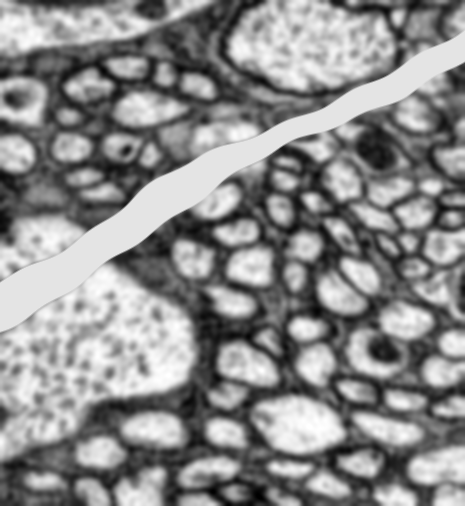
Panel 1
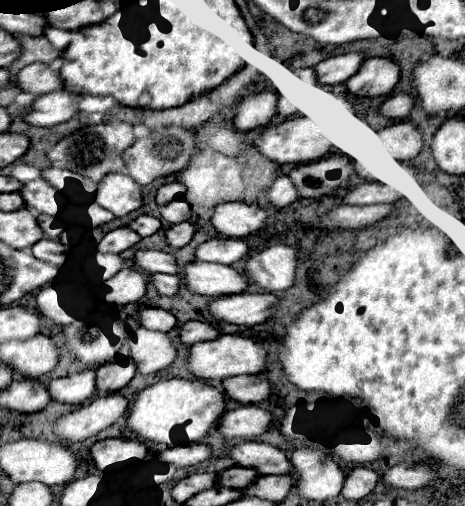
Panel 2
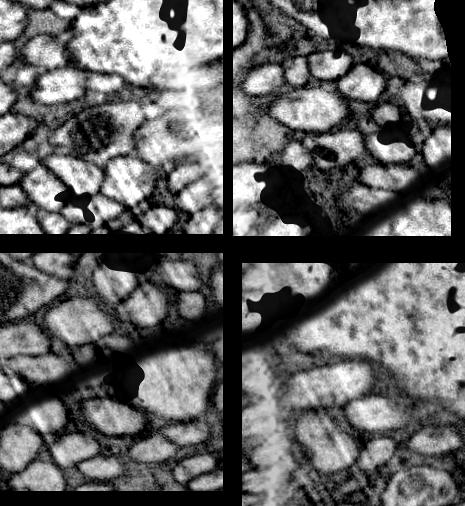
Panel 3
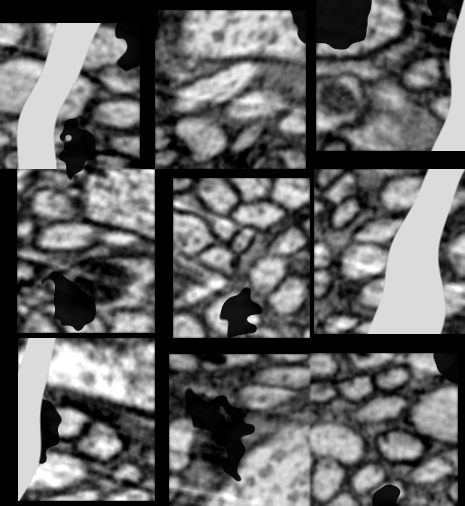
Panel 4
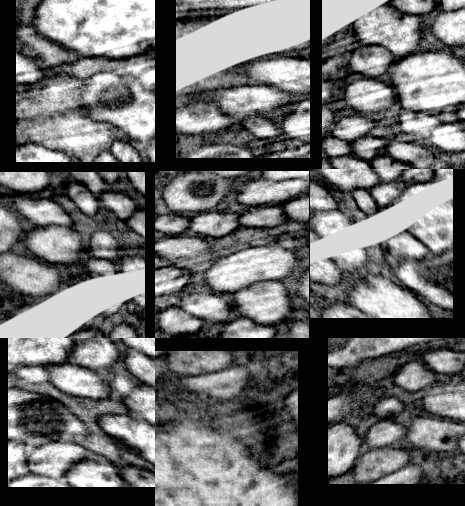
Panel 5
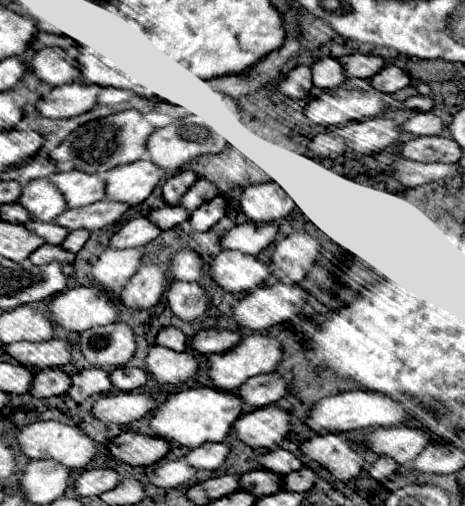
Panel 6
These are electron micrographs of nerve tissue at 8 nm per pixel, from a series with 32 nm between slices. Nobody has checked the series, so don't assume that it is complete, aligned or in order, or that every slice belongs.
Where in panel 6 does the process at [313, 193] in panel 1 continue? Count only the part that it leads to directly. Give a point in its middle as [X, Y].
[167, 217]

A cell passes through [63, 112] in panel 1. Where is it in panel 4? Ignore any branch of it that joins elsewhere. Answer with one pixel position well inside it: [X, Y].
[126, 474]

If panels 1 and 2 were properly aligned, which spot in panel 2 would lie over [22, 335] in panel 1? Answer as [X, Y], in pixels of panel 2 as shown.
[438, 323]

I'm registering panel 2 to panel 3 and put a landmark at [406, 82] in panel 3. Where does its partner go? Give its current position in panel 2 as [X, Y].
[424, 65]

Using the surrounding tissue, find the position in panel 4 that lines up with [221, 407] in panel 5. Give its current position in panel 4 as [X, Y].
[269, 418]

